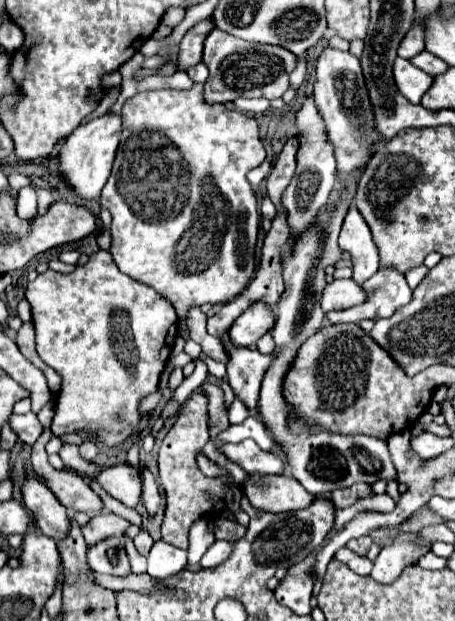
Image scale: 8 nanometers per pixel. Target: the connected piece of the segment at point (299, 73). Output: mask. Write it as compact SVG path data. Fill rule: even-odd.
M299 58L296 68L290 73L289 81L290 86L294 89L298 89L303 83L306 75L307 59Z

